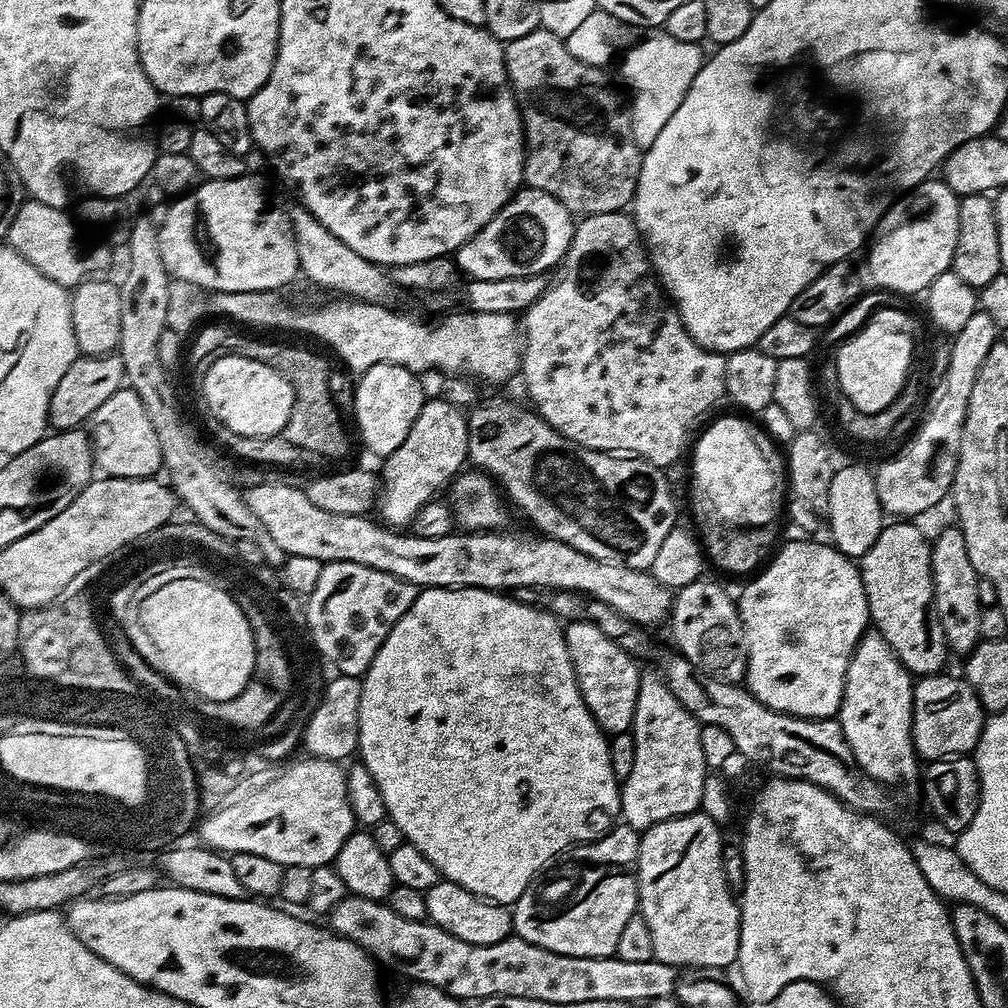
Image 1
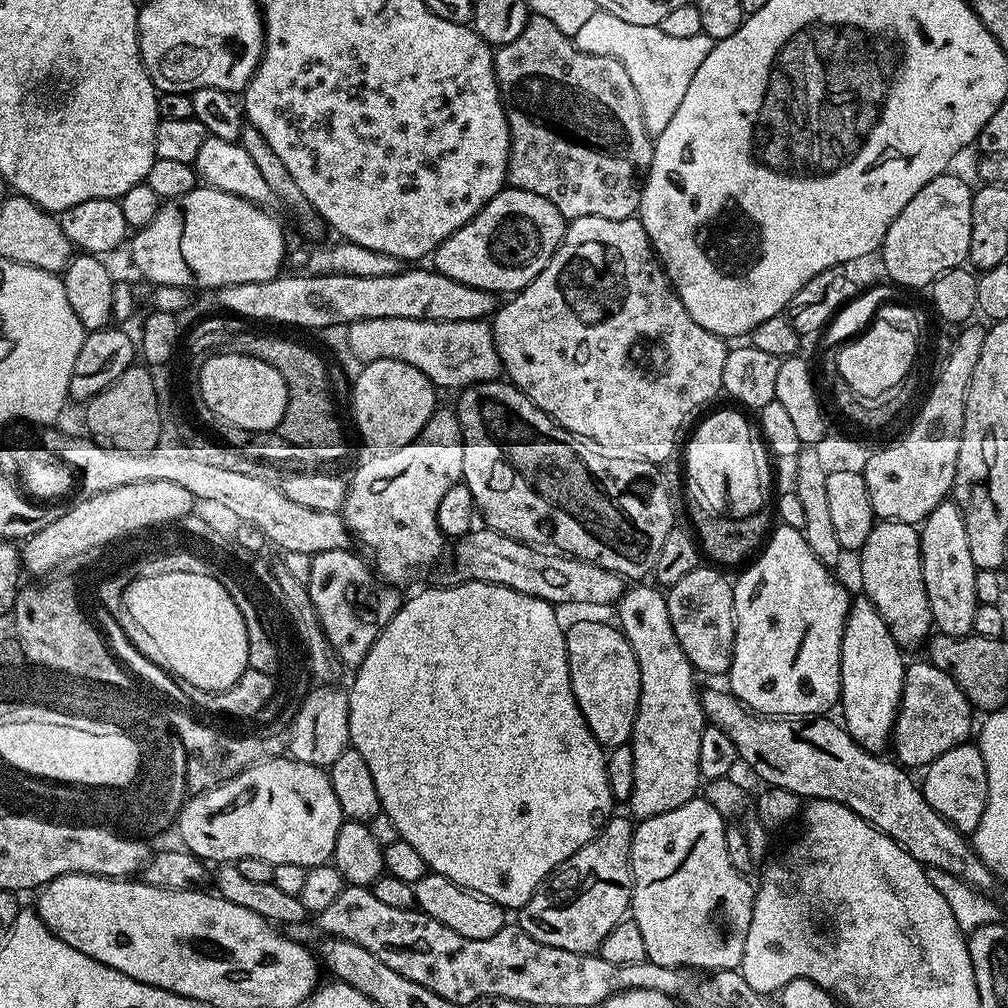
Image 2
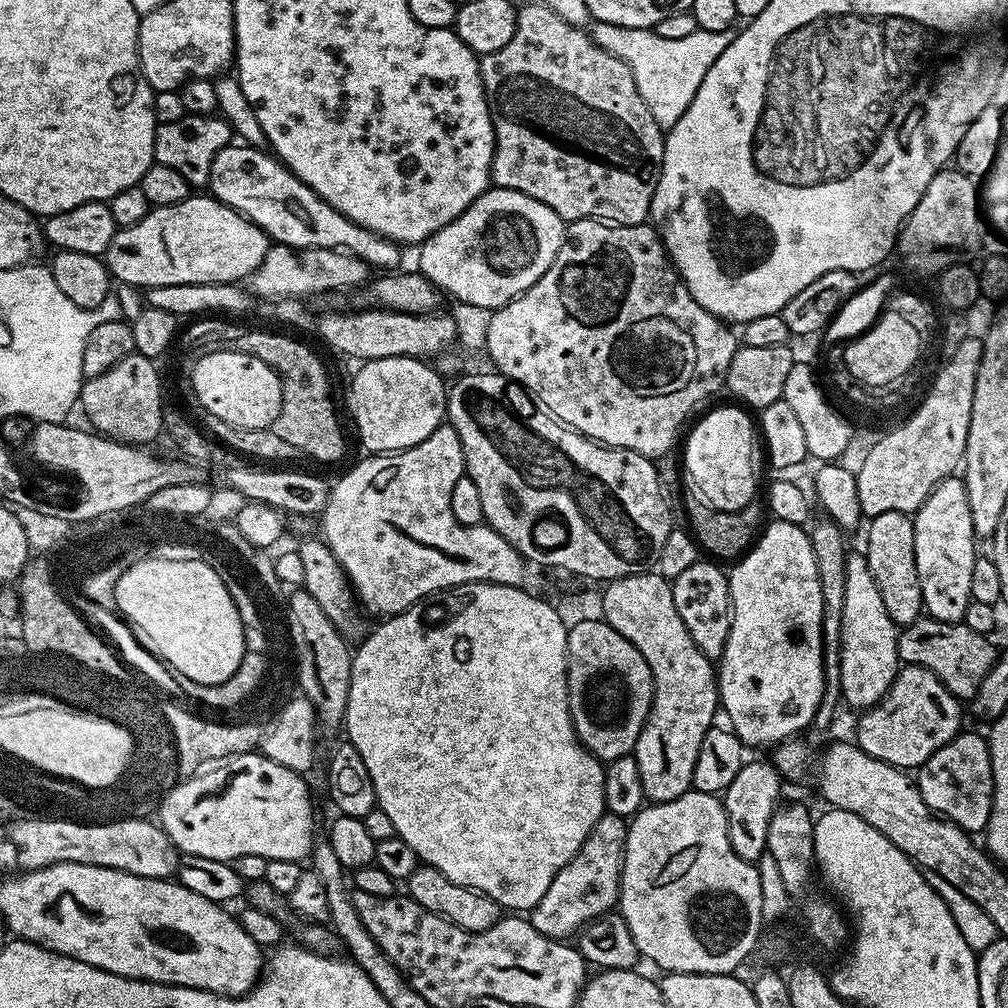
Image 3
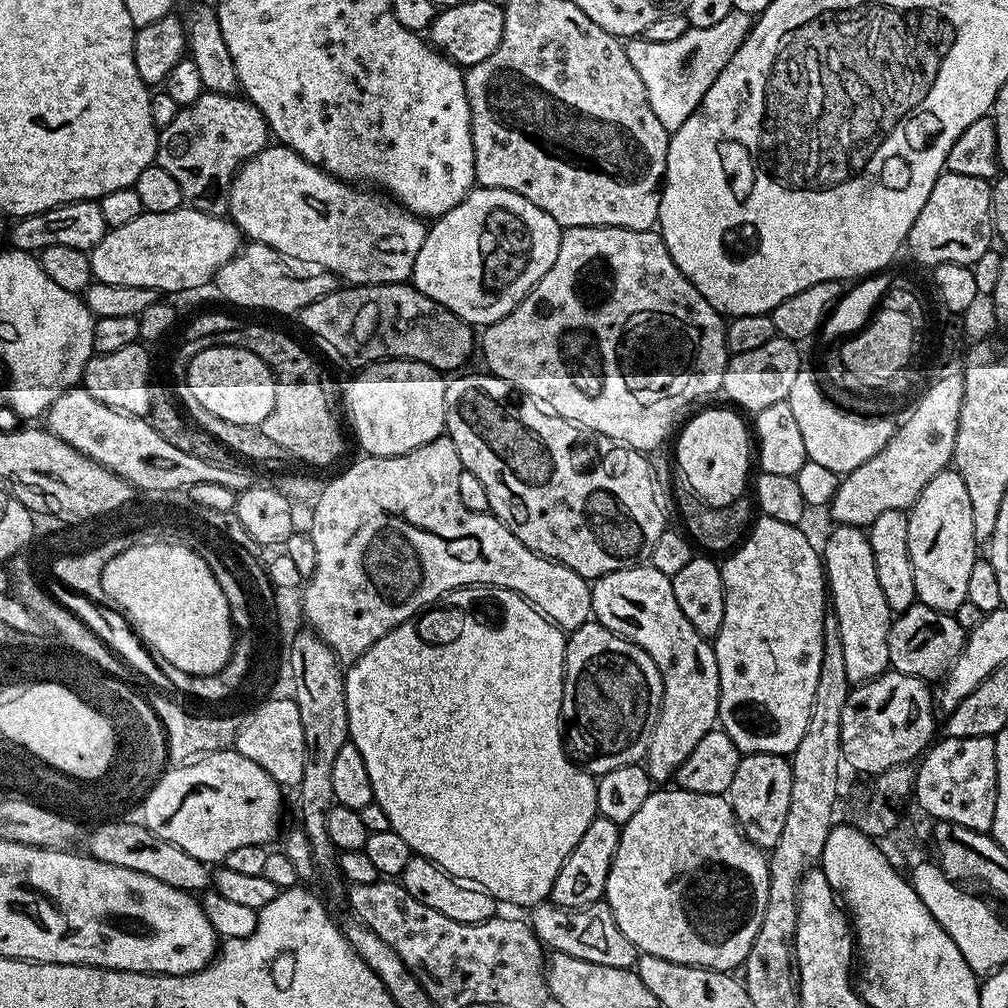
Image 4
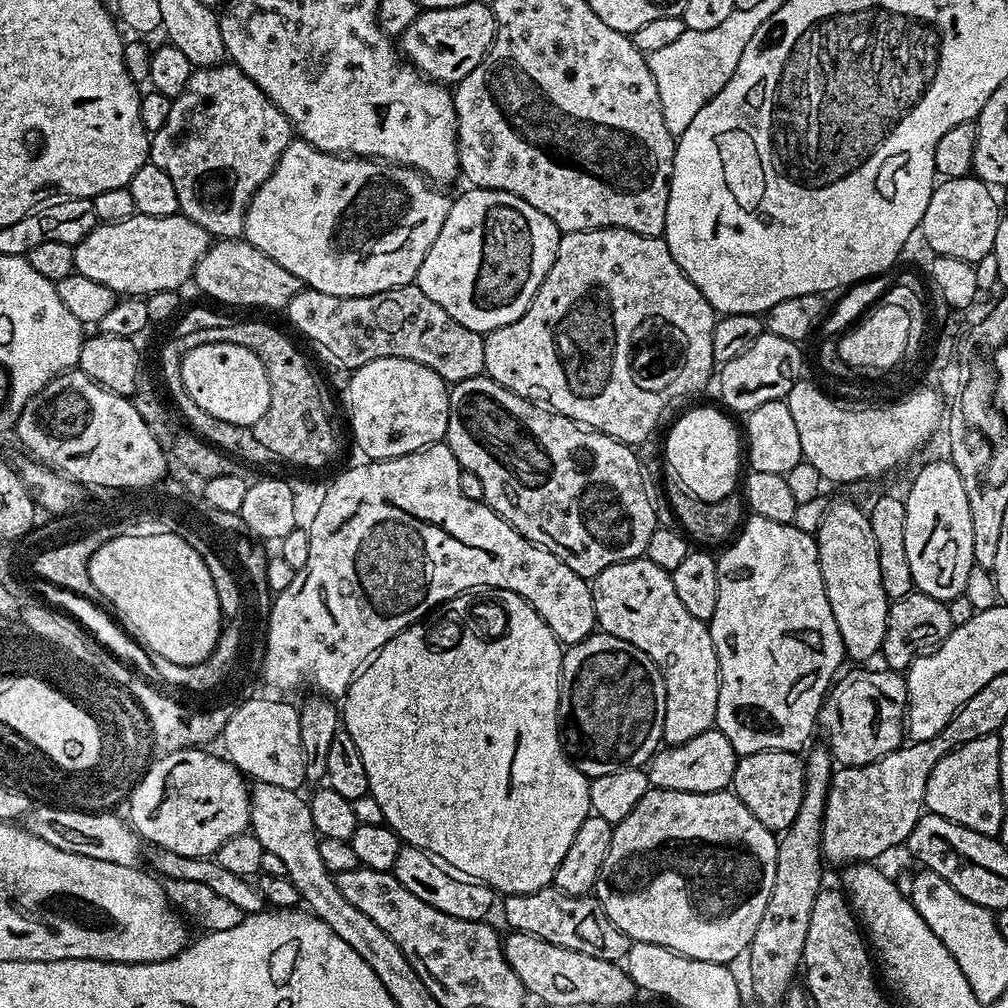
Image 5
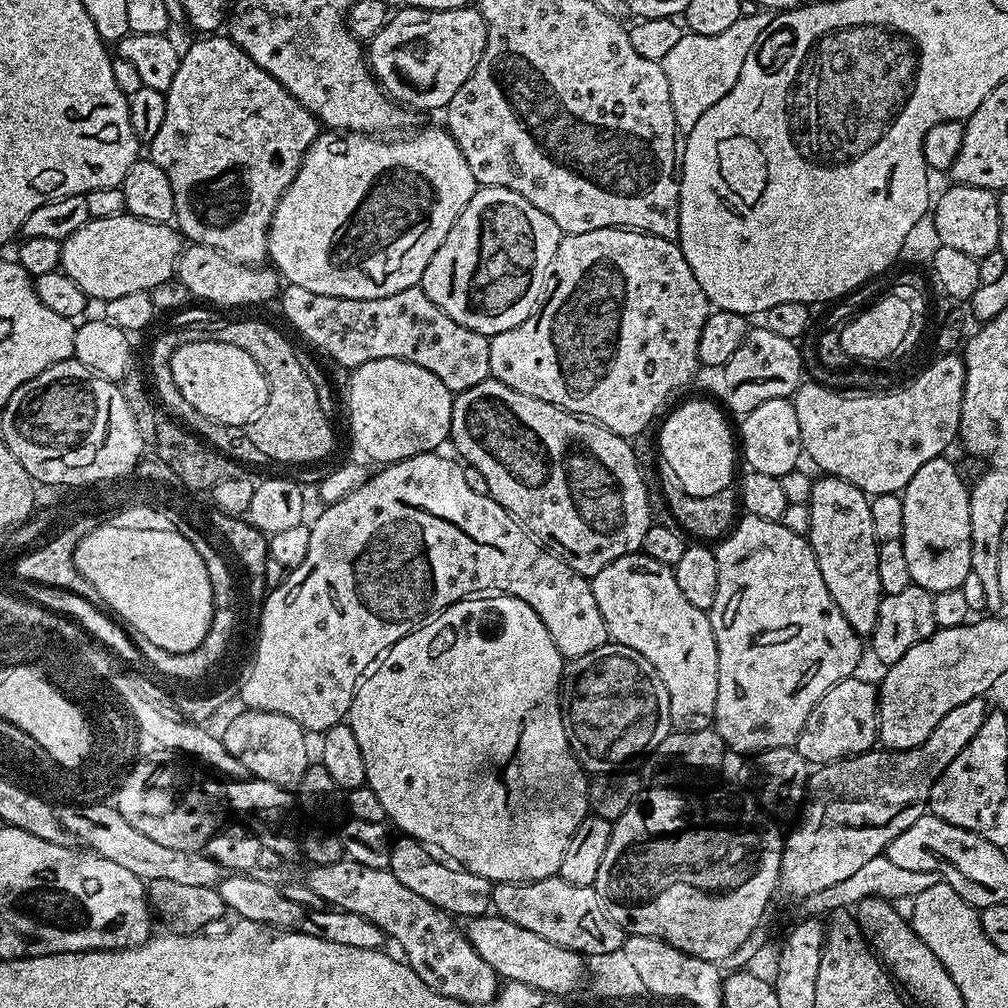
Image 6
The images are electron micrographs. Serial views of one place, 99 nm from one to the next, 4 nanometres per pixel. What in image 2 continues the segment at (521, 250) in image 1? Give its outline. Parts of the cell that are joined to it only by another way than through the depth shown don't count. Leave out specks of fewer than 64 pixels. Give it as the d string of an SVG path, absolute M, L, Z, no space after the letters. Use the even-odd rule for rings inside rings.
M505 187L470 222L436 247L435 271L466 282L478 290L497 294L515 294L550 262L564 238L566 221L546 198L521 188Z

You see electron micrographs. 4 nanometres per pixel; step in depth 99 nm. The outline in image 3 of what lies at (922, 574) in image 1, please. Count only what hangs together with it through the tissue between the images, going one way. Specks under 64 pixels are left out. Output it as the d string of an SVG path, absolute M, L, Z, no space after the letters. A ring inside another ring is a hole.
M887 512L871 517L868 524L868 565L874 582L878 582L878 594L886 605L886 614L897 624L913 624L924 612L922 586L918 582L918 566L914 562L913 517L907 512Z

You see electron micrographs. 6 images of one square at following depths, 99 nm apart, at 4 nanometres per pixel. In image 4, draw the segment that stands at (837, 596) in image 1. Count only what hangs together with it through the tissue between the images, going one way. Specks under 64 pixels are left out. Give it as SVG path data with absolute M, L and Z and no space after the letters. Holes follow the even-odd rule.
M760 516L720 569L726 594L726 615L714 637L720 675L718 724L742 754L769 752L788 756L798 742L802 742L806 722L810 722L818 670L822 670L826 573L817 545L815 548L800 531L797 525Z

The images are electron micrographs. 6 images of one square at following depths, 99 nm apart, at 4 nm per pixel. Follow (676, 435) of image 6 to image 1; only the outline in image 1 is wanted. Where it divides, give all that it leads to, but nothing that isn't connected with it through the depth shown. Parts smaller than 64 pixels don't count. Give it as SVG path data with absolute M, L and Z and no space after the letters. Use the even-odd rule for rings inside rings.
M724 416L716 420L700 436L696 444L696 453L692 456L690 472L694 484L704 491L707 507L719 516L726 524L737 528L760 528L763 524L772 524L775 516L781 515L786 504L786 476L782 471L782 460L776 456L768 457L762 441L756 437L756 432L743 420L745 417Z

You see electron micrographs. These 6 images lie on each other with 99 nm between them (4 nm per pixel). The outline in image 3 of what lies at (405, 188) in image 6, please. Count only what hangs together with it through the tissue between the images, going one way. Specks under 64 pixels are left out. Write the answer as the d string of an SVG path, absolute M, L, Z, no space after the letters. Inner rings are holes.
M240 142L226 145L218 154L214 154L214 162L210 166L210 178L207 187L211 195L221 200L226 206L233 208L235 212L241 212L250 222L254 222L268 236L269 241L285 244L291 248L343 248L344 251L362 258L373 269L392 270L397 267L400 260L401 249L391 240L383 240L381 236L375 236L370 230L350 222L334 206L330 206L306 182L302 182L286 165L281 164L275 155L267 151L250 148Z

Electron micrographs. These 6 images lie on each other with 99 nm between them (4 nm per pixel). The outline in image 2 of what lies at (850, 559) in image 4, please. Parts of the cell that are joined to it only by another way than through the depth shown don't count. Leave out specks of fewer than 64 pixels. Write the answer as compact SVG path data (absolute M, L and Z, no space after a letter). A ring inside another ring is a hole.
M857 595L848 605L848 620L844 624L842 646L840 647L840 698L838 708L844 711L843 727L854 738L854 742L868 752L883 753L889 747L892 728L896 725L896 712L900 708L900 699L904 689L905 653L899 644L894 642L882 614L870 602L867 596Z

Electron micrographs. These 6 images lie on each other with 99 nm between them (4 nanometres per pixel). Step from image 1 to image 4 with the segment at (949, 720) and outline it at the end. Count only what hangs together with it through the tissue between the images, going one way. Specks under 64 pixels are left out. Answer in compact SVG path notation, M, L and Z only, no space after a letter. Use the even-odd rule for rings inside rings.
M886 671L865 684L857 684L846 698L846 706L842 706L842 760L856 772L865 772L869 778L890 770L899 764L911 765L917 758L923 757L930 745L937 739L936 712L938 704L925 681L910 674Z

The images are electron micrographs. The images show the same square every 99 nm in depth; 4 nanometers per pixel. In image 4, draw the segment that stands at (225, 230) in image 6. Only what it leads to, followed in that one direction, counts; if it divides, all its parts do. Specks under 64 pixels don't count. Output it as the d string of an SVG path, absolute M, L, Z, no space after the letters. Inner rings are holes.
M205 90L194 103L181 107L170 126L159 129L154 162L178 182L187 207L224 216L228 211L227 191L237 170L269 144L268 123L258 106L240 94L227 96Z

